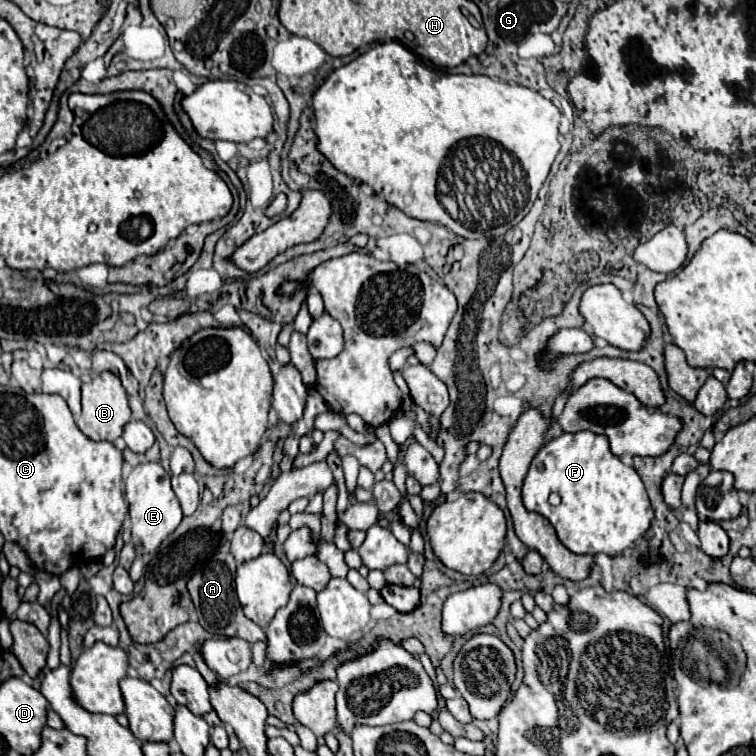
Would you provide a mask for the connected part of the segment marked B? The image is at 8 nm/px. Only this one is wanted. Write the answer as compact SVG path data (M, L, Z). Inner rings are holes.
M103 372L103 374L91 378L89 382L85 382L81 388L81 402L83 402L83 410L77 420L77 426L91 440L113 442L115 438L121 436L123 426L131 420L131 410L129 410L129 402L127 402L123 384L111 372Z

